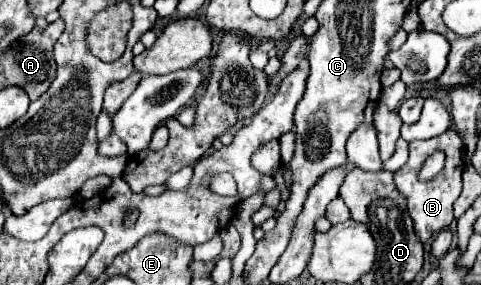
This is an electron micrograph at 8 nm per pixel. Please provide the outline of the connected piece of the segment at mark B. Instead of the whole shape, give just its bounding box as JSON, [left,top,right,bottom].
[395,128,465,242]

